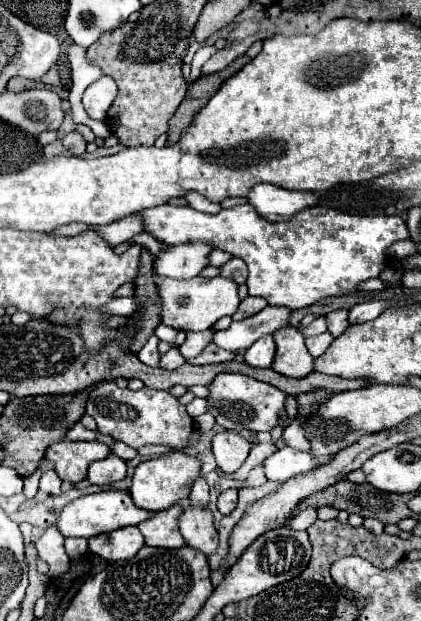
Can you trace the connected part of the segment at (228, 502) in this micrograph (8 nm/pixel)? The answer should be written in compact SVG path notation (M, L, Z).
M225 489L225 491L219 495L217 509L219 509L223 515L229 515L235 507L237 507L237 489Z

